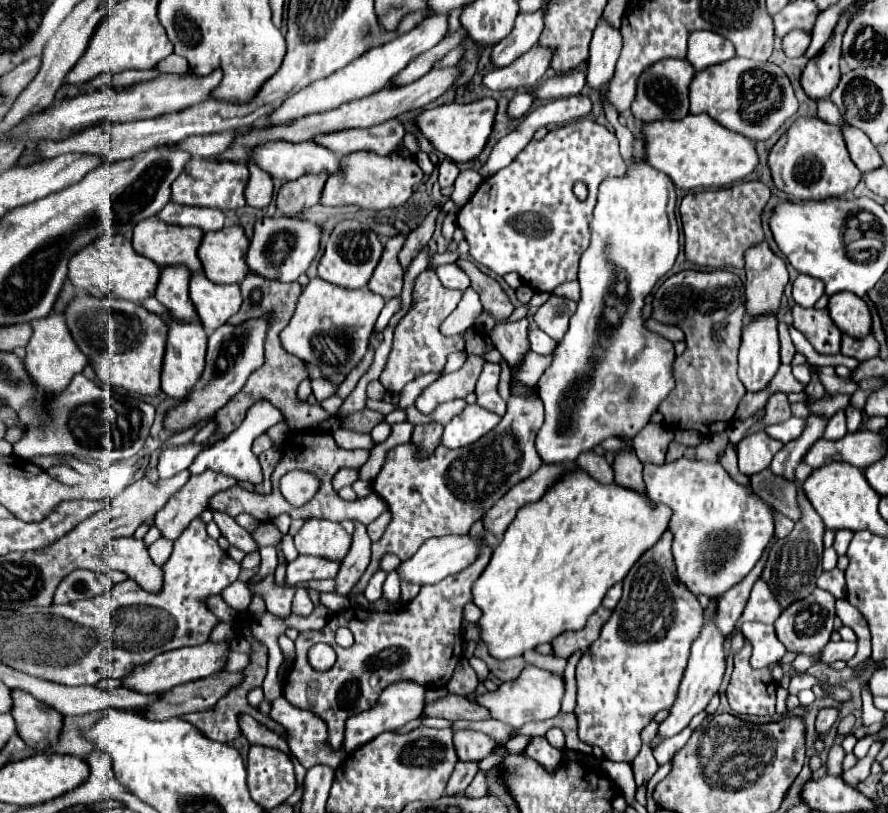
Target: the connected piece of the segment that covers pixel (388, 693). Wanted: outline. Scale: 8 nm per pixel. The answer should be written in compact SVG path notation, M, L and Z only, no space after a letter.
M397 682L391 684L377 700L375 706L371 706L369 710L361 712L361 714L353 714L353 718L347 718L345 722L345 738L343 738L343 748L351 754L353 750L357 750L359 746L363 746L365 742L373 740L375 736L379 736L381 732L389 732L393 728L403 726L405 722L413 720L419 716L419 712L423 710L423 700L425 700L425 690L423 686L415 684L415 682Z

